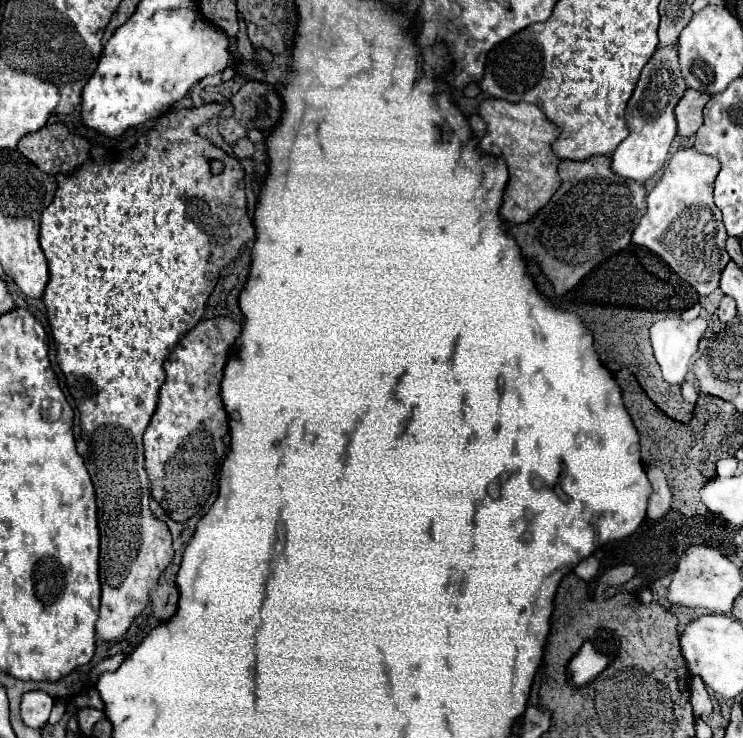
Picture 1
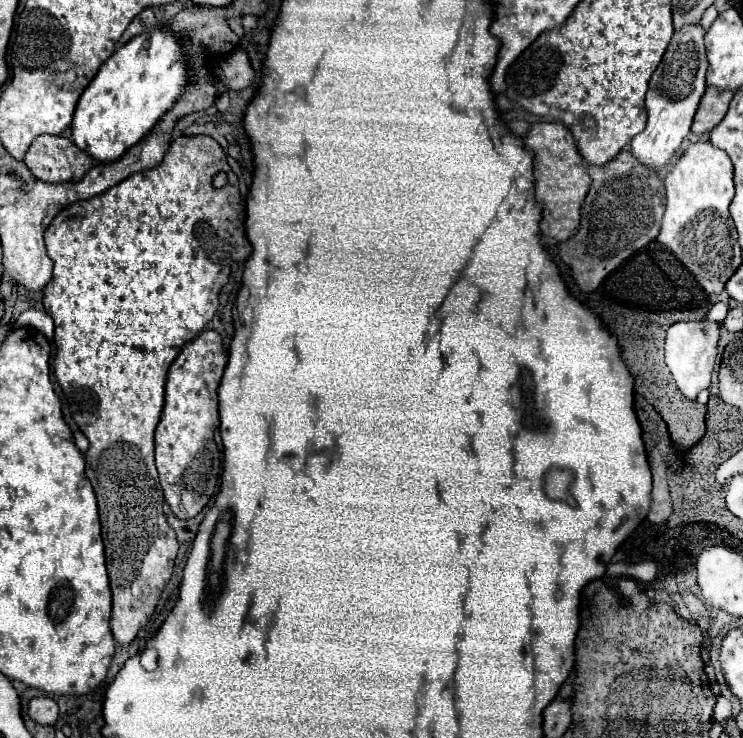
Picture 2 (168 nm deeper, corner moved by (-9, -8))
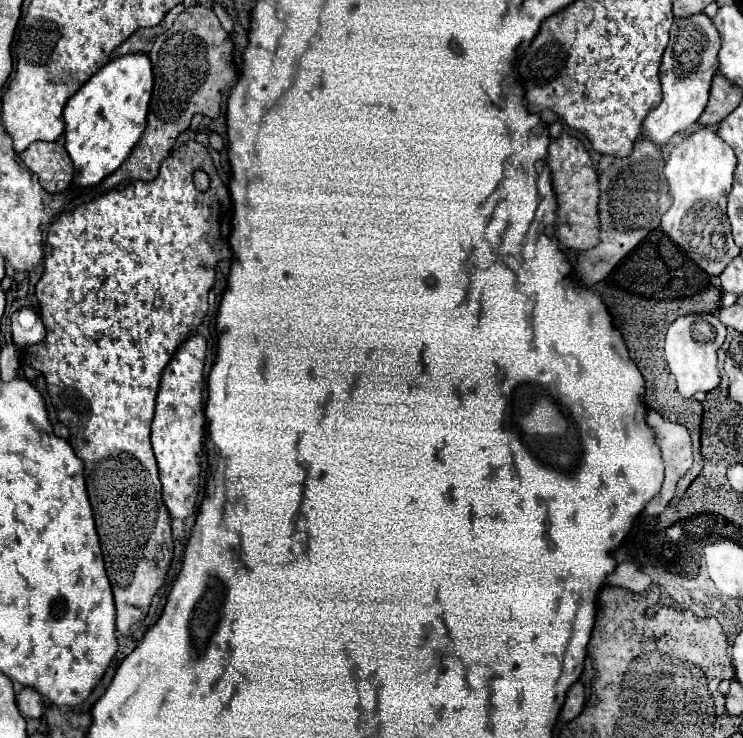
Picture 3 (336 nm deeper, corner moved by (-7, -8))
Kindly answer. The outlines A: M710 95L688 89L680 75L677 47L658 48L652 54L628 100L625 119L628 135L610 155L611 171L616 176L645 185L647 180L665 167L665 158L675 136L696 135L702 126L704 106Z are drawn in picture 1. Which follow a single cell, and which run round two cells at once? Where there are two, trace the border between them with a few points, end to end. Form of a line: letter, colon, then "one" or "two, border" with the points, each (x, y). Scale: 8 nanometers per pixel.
A: two, border (688, 89), (673, 109), (677, 135)

